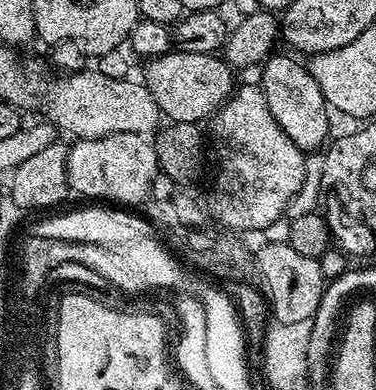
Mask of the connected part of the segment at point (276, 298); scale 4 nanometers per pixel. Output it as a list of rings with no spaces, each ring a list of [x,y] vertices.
[[[285,240],[269,242],[266,246],[256,247],[255,274],[256,277],[261,277],[259,285],[265,291],[265,298],[269,301],[272,321],[283,324],[312,319],[316,309],[319,308],[327,285],[327,279],[321,271],[320,261],[295,252],[295,249]]]

